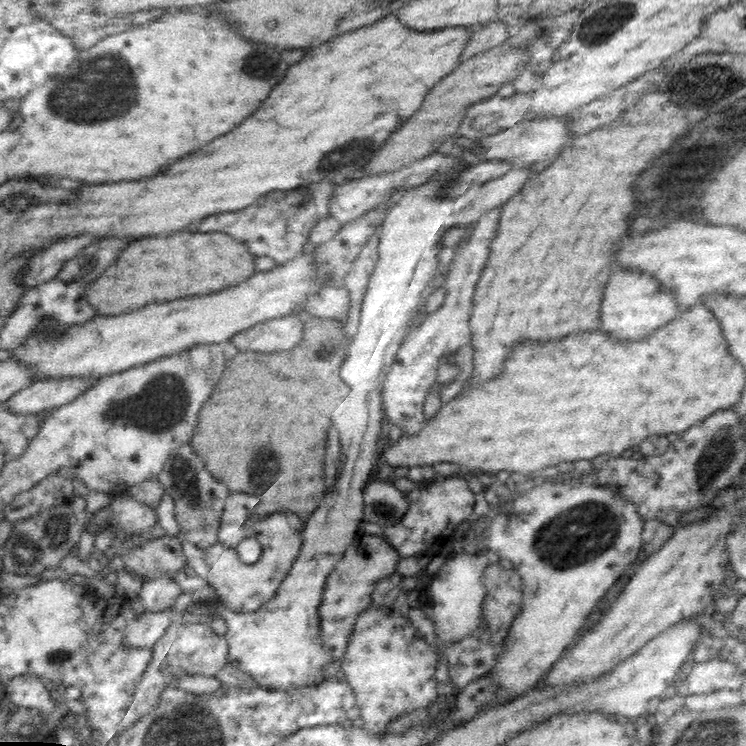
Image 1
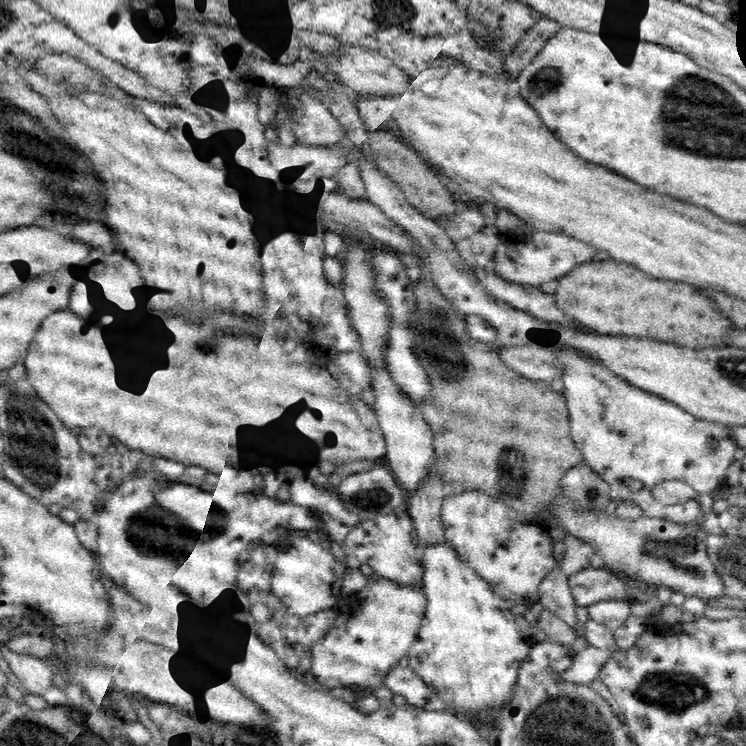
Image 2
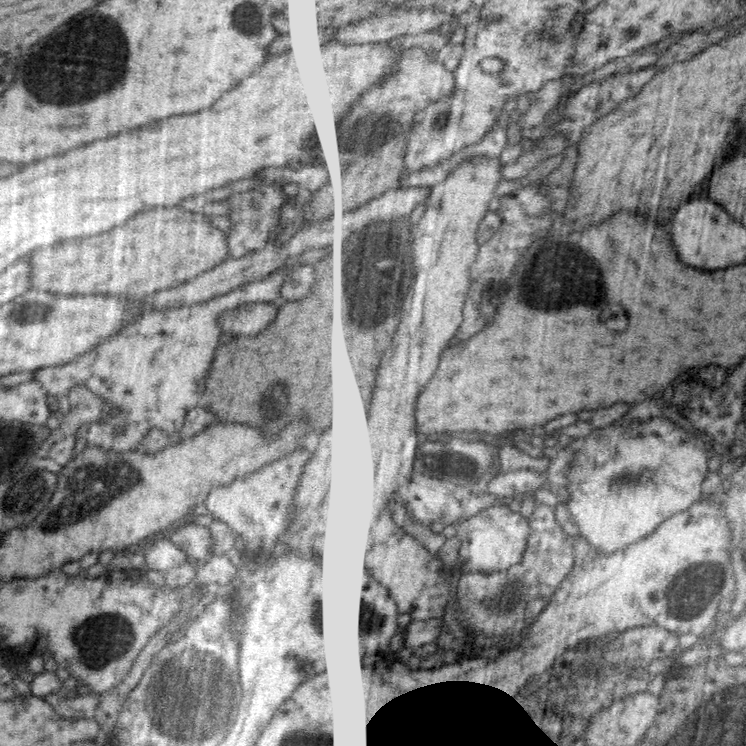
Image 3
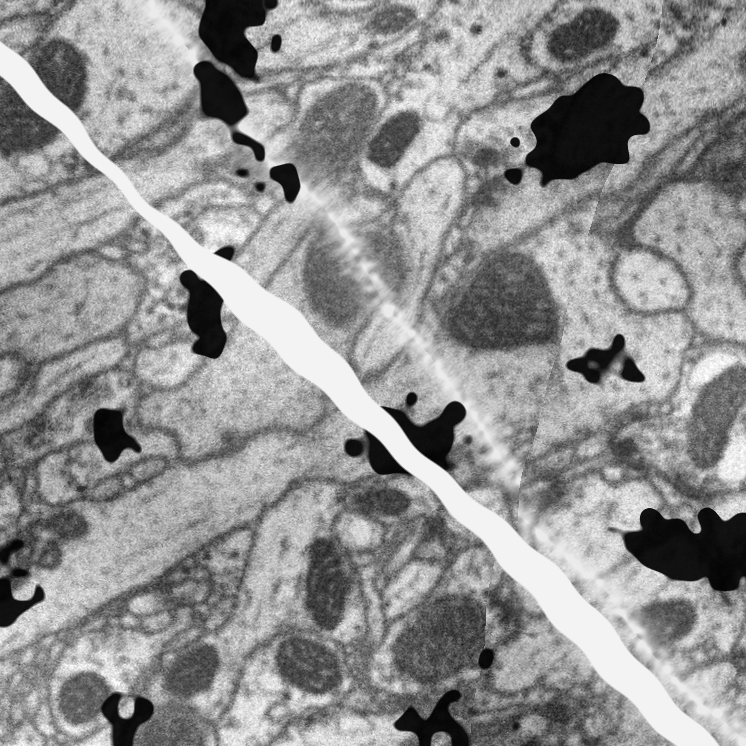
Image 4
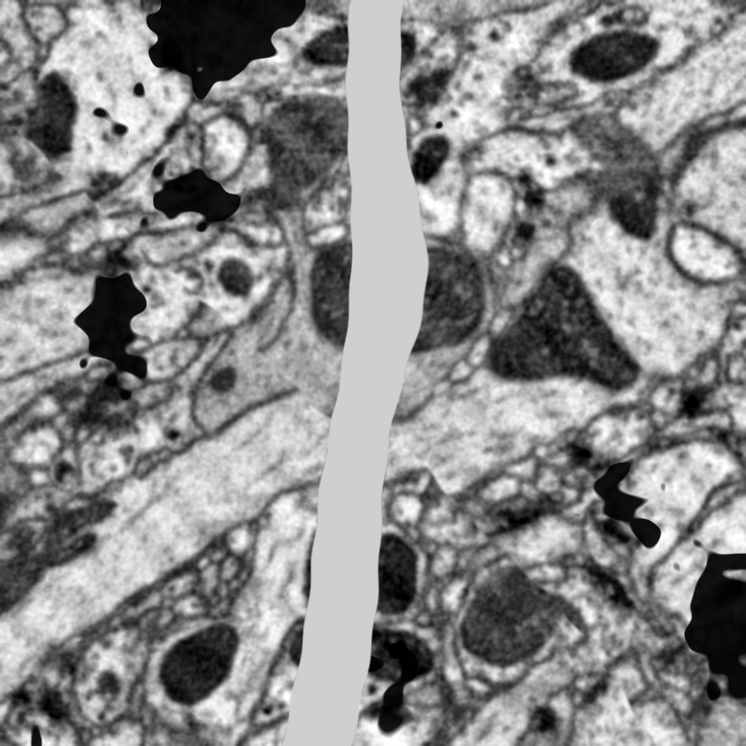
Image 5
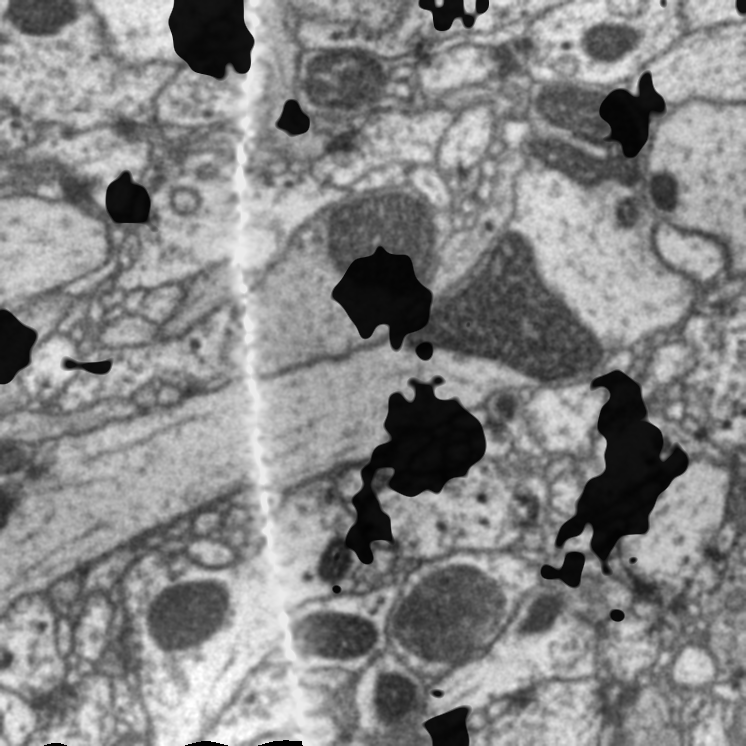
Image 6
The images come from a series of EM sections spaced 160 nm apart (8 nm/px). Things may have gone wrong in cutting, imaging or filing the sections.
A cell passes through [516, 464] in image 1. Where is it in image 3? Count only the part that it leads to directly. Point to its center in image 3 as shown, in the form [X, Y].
[547, 355]

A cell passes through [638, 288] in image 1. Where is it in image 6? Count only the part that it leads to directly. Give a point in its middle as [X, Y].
[686, 252]

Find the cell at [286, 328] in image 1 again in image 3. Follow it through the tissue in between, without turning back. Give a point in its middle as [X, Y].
[247, 320]

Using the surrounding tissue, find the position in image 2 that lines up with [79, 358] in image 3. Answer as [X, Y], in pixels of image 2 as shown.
[711, 415]

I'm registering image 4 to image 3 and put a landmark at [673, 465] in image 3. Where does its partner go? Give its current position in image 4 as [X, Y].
[623, 515]

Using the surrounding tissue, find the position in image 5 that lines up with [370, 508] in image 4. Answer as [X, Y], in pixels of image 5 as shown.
[424, 496]

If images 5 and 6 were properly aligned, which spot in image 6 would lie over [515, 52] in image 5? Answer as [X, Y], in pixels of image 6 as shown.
[524, 25]

